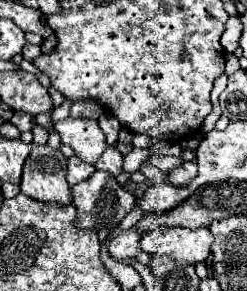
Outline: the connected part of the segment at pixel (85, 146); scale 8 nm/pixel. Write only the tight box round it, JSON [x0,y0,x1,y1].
[56,117,106,163]

